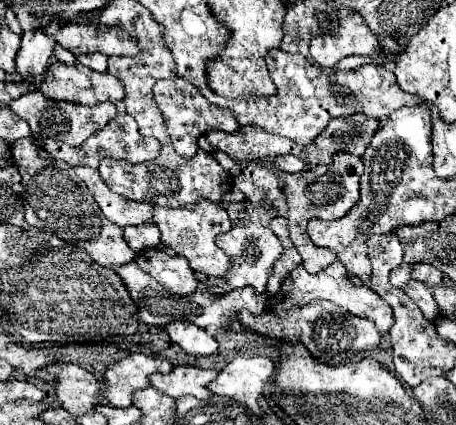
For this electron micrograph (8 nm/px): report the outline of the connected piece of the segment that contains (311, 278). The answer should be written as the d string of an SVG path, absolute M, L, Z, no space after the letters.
M333 262L331 266L327 266L325 270L317 272L317 274L309 274L305 268L297 266L295 270L289 272L289 276L285 278L283 282L283 288L279 292L279 296L273 300L275 304L269 308L269 312L273 312L277 318L287 318L289 316L289 310L295 308L295 306L305 306L309 304L311 300L317 300L317 298L323 298L323 300L329 300L341 308L345 308L347 312L351 312L353 316L361 316L361 318L369 318L375 322L377 330L381 334L387 334L391 324L393 324L393 314L391 314L391 306L387 302L383 302L379 296L375 296L375 292L371 292L371 288L367 286L353 286L353 282L349 280L347 276L347 270L341 262Z

